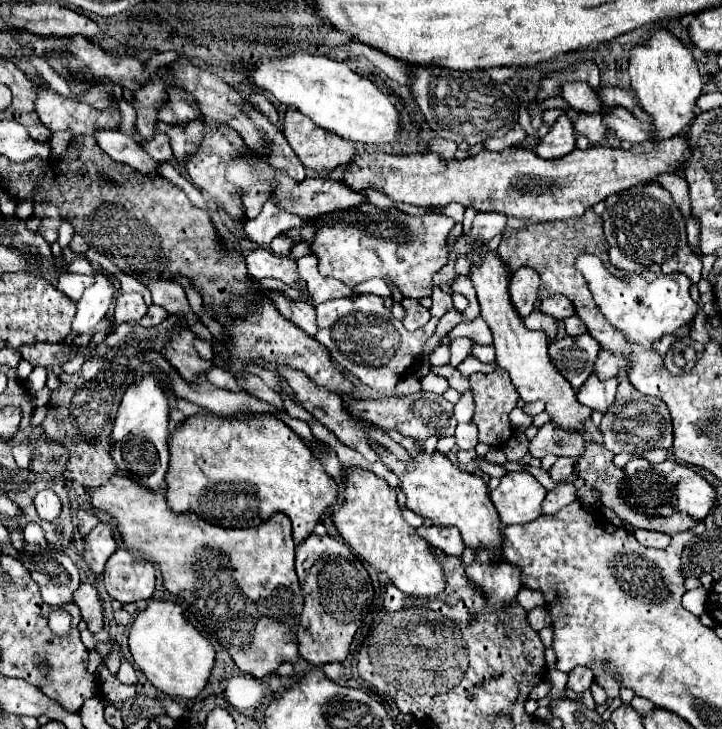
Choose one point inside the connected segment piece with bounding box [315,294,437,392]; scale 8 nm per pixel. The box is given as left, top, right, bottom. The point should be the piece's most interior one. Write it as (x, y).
(362, 335)

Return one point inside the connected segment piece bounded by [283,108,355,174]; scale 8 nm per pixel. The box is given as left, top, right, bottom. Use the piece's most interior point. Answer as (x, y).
(319, 151)

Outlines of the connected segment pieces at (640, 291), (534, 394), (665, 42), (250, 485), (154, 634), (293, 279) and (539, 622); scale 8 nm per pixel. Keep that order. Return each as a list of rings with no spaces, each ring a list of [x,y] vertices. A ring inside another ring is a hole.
[[[581,254],[577,258],[577,262],[575,262],[575,268],[587,280],[589,290],[593,294],[593,300],[599,306],[601,314],[605,316],[605,320],[611,326],[615,326],[617,330],[621,330],[629,342],[637,342],[643,348],[653,348],[653,342],[657,342],[659,338],[663,338],[667,334],[675,334],[675,330],[681,328],[681,326],[689,326],[693,322],[695,314],[697,314],[697,302],[689,294],[691,280],[685,274],[681,274],[681,272],[673,272],[673,274],[661,274],[661,272],[625,272],[623,276],[615,276],[615,274],[609,272],[609,268],[595,254]]]
[[[487,252],[481,266],[471,272],[471,280],[477,290],[481,318],[487,322],[493,334],[493,346],[497,350],[497,364],[509,372],[511,382],[517,388],[519,396],[525,402],[543,400],[545,412],[549,414],[549,422],[571,432],[581,432],[581,436],[585,436],[583,424],[591,418],[591,408],[581,406],[581,402],[575,398],[575,390],[571,388],[571,384],[551,364],[549,354],[547,354],[549,338],[545,336],[545,332],[527,330],[519,314],[513,310],[509,302],[509,292],[507,292],[509,274],[505,270],[505,264],[499,260],[495,252]]]
[[[659,30],[647,42],[631,50],[629,76],[637,104],[653,118],[653,140],[665,140],[683,134],[683,128],[687,128],[695,118],[695,106],[703,86],[691,52],[675,36]]]
[[[201,410],[199,414],[183,420],[169,436],[169,470],[167,470],[167,488],[165,488],[165,498],[171,506],[173,512],[193,512],[197,516],[201,516],[201,520],[207,520],[209,524],[217,524],[223,528],[253,528],[263,524],[271,514],[275,512],[285,512],[291,518],[293,524],[293,540],[295,544],[303,542],[315,528],[315,524],[321,520],[321,514],[337,500],[337,484],[335,480],[323,470],[323,464],[319,462],[319,458],[309,450],[307,444],[303,444],[303,440],[279,418],[275,416],[237,416],[237,420],[229,420],[229,416],[213,416],[213,412],[205,412]]]
[[[149,600],[147,610],[137,614],[129,630],[129,648],[147,680],[177,700],[195,700],[207,686],[215,664],[215,648],[211,642],[185,620],[183,608],[177,602],[167,600]]]
[[[255,248],[245,254],[245,260],[247,260],[247,270],[255,280],[277,278],[295,290],[303,290],[301,286],[297,286],[297,282],[301,278],[295,274],[293,258],[273,256],[273,252],[269,252],[269,248]]]
[[[535,608],[529,612],[529,624],[533,630],[543,630],[547,626],[551,626],[551,618],[549,618],[549,610],[545,608]]]

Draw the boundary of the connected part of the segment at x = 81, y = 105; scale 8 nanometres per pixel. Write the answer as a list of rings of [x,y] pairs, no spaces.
[[[37,86],[35,108],[39,112],[41,122],[51,130],[73,130],[71,140],[79,140],[81,136],[93,136],[95,128],[117,128],[119,126],[119,108],[115,98],[111,98],[111,106],[107,110],[97,110],[77,98],[67,98],[53,88]]]

